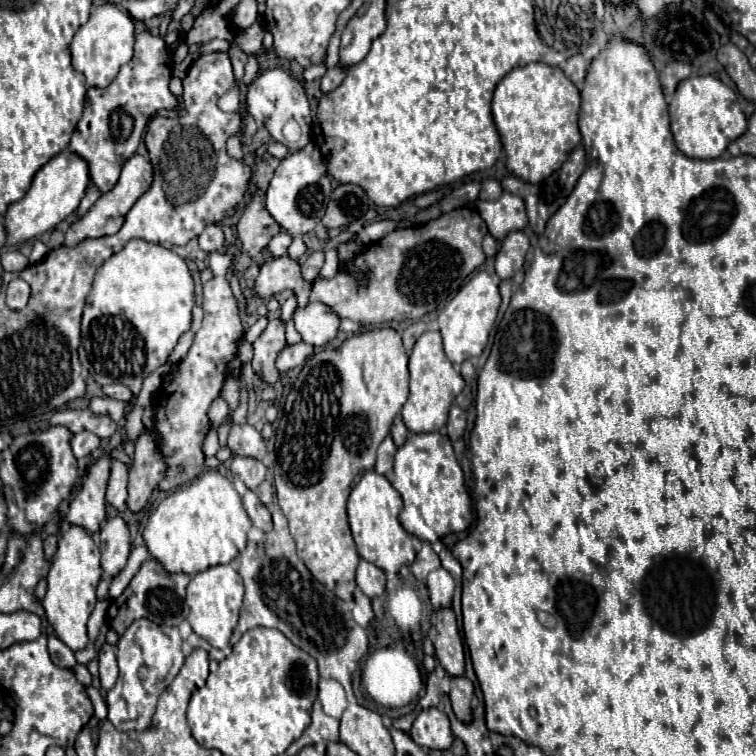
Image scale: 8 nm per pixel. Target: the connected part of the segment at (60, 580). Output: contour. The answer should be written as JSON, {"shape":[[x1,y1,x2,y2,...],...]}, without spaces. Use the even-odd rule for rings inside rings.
{"shape":[[70,527,60,543,58,551,54,555,50,573,48,573,48,591,42,601,42,607,46,611,48,623,54,627,58,639,66,643,72,651,86,649,90,639,86,631,88,617,96,605,96,585,102,577,100,567,100,549,94,545,92,537,82,527]]}

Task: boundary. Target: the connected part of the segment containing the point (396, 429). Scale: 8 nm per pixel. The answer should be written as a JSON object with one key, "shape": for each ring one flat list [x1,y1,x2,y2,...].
{"shape":[[398,415,398,417,394,419,394,425,392,425,392,439,394,439,396,447,400,447,400,445,406,441,406,435,408,435,408,429,406,429,402,417]]}

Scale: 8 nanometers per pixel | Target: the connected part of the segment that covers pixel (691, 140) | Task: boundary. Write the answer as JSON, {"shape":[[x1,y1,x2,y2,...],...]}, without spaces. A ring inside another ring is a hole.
{"shape":[[706,75,706,77,690,77,678,83,676,93,674,93,671,102,668,104,670,117,670,129,674,135,674,141,682,153,694,159,716,159,720,153,728,147,730,141,738,139,746,131,746,117,738,105,736,93,724,85,718,77]]}

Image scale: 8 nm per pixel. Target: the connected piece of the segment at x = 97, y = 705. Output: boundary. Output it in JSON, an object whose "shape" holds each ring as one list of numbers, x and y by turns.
{"shape":[[90,685,90,687,86,689,86,693,88,693,90,701,92,701,94,715,104,715,104,708,107,708,107,705,104,698,101,697,101,693,98,693,98,689,94,689,94,687]]}

